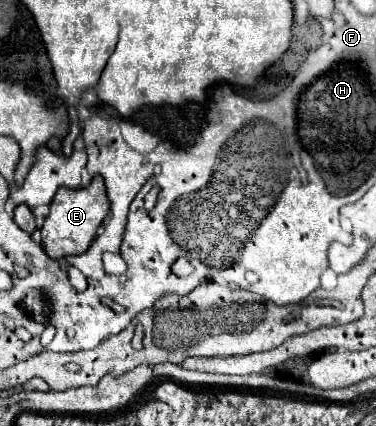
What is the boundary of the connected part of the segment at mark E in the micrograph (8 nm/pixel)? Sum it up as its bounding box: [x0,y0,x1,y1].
[42,176,110,258]

